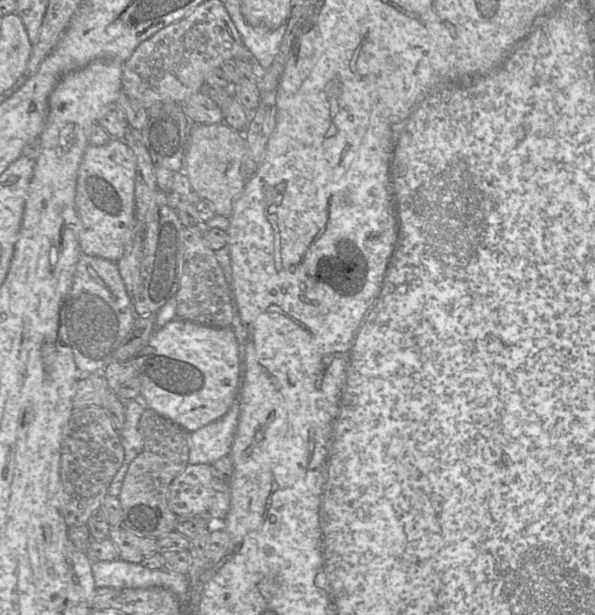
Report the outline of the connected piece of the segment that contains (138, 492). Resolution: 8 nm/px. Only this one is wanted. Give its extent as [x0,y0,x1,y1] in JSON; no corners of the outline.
[119,408,190,539]

